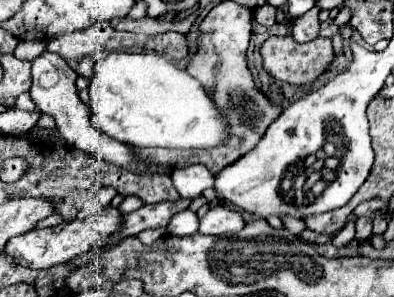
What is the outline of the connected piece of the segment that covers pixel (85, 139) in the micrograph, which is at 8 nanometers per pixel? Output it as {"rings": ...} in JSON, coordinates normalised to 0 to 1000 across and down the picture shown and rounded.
{"rings":[[[112,175],[107,189],[81,202],[81,290],[76,290],[76,323],[91,350],[91,364],[112,384],[127,384],[142,411],[142,431],[152,444],[152,458],[168,471],[168,485],[178,498],[198,498],[218,519],[234,519],[244,532],[269,539],[284,559],[299,566],[320,566],[330,579],[345,586],[365,586],[365,593],[431,593],[437,586],[437,559],[426,552],[391,552],[386,539],[365,539],[355,532],[355,519],[310,478],[294,478],[289,465],[269,458],[259,438],[244,438],[244,424],[234,424],[234,404],[223,391],[223,350],[213,350],[198,330],[198,303],[193,303],[193,263],[198,249],[142,182],[132,175]]]}

